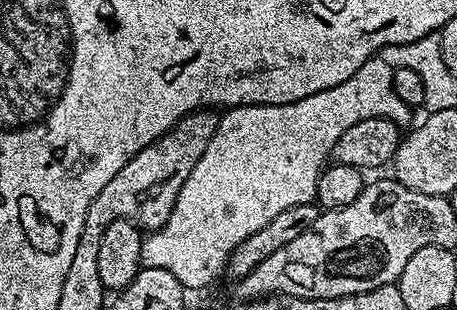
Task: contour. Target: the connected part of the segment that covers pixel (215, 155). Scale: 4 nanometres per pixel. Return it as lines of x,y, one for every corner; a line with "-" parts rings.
381,57
364,61
364,65
360,65
360,69
356,69
356,73
352,73
352,77
348,77
348,81
344,81
340,85
332,85
332,89
324,89
320,93
312,93
312,97
304,97
295,103
289,103
288,105
248,105
247,107
229,108
219,118
216,133
212,137
212,141
208,141
208,149
204,149
200,161
196,161
196,169
192,169
192,173
188,173
188,181
184,181
184,189
180,189
180,197
176,197
176,205
172,209
168,221
163,227
149,232
143,238
143,267
168,269
172,273
172,277
176,277
176,281
180,281
182,288
190,293
200,290
201,287
208,286
218,274
222,275
225,272
230,255
242,241
251,237
252,233
259,232
260,229
264,228
264,225
268,224
286,209
292,209
300,201
310,201
315,198
316,185
318,184
322,168
327,166
328,160
334,154
336,141
340,141
340,136
347,129
352,129
352,125
356,125
359,121
368,121
368,117
380,117
399,125
405,125
409,121
410,115
412,115
411,107
404,105
404,101
400,101
400,97
396,97
394,68
387,65

